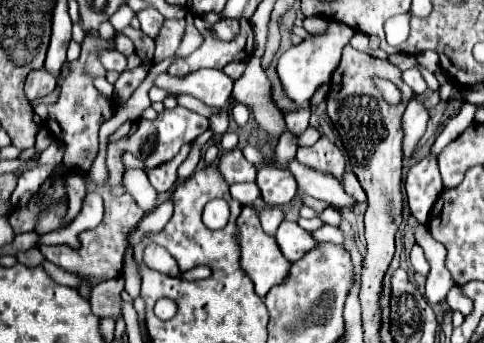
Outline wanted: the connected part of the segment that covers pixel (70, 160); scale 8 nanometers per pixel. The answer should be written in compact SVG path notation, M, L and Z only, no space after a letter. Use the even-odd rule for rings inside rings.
M98 34L97 37L85 36L81 44L81 57L71 63L71 75L63 81L59 101L52 105L37 105L35 113L45 119L43 125L53 133L53 137L63 143L63 165L75 171L89 171L95 157L97 157L97 147L99 147L99 127L101 127L101 114L103 120L110 119L114 114L109 99L101 95L93 80L98 76L106 76L107 70L99 61L99 51L103 49L115 49L114 39L103 40Z

